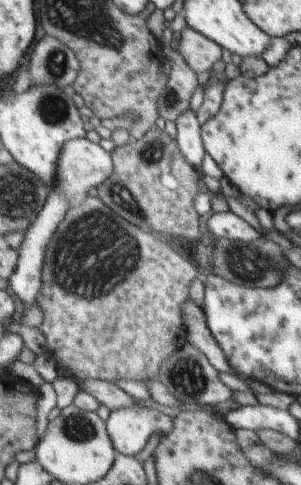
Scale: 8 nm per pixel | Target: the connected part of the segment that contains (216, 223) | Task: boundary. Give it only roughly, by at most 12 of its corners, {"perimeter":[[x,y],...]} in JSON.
{"perimeter":[[232,211],[207,222],[216,240],[255,242],[262,235]]}

